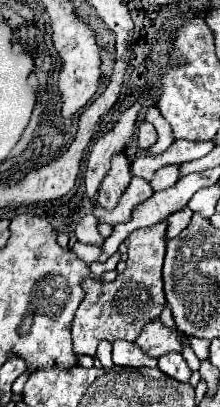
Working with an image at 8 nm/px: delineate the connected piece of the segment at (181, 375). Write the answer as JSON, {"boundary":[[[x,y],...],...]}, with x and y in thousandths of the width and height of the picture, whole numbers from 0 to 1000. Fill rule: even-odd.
{"boundary":[[[759,867],[723,877],[723,907],[805,936],[859,936],[868,926],[868,907],[823,867]]]}

